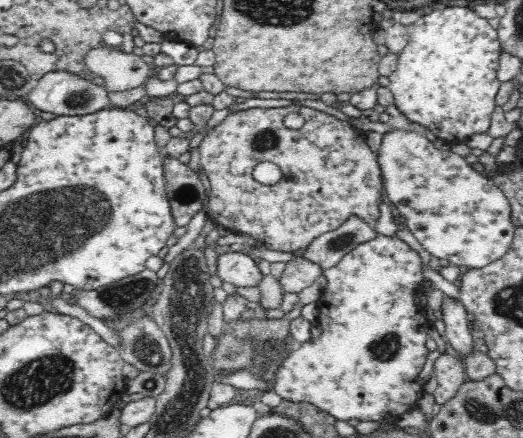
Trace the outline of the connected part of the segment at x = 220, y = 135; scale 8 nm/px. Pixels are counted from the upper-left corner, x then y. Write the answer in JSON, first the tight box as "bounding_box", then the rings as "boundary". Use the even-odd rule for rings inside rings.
{"bounding_box":[198,105,386,253],"boundary":[[[289,105],[281,108],[250,108],[249,110],[235,111],[227,115],[223,121],[208,131],[198,145],[198,150],[200,151],[200,166],[204,169],[211,188],[207,210],[208,217],[215,223],[222,224],[223,227],[231,232],[239,232],[253,237],[255,240],[258,240],[259,245],[264,246],[266,249],[293,253],[299,249],[305,249],[319,236],[340,228],[349,218],[357,217],[365,223],[372,224],[381,216],[380,205],[386,197],[381,185],[381,171],[378,167],[377,153],[367,145],[364,132],[353,127],[349,121],[340,120],[331,114],[300,105]],[[289,112],[298,112],[303,116],[305,122],[299,130],[289,130],[283,124],[283,118]],[[259,162],[273,162],[273,164],[277,164],[281,168],[281,172],[283,172],[281,182],[277,182],[273,186],[263,186],[263,184],[257,182],[253,178],[252,172]]]}

